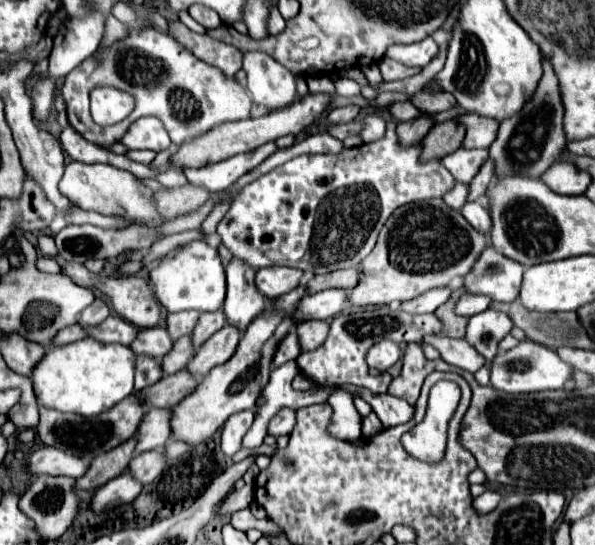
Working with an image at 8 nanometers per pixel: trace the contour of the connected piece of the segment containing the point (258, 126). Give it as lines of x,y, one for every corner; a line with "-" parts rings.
305,95
303,99
299,99
297,103
285,107
285,109
277,109
277,111
269,111
261,117
253,117
253,119
245,119
245,121
233,121
233,123
223,123
223,125
217,125
215,129
207,131
205,135
201,137
195,137
193,141
185,141
177,147
177,151
171,155
169,159
169,165
183,171
187,167
203,167
203,165
209,165
209,163
215,163
215,161
223,161
231,155
237,155
237,153
247,153
271,139
279,139
283,135
297,135
301,133
305,127
309,127
327,107
331,95

